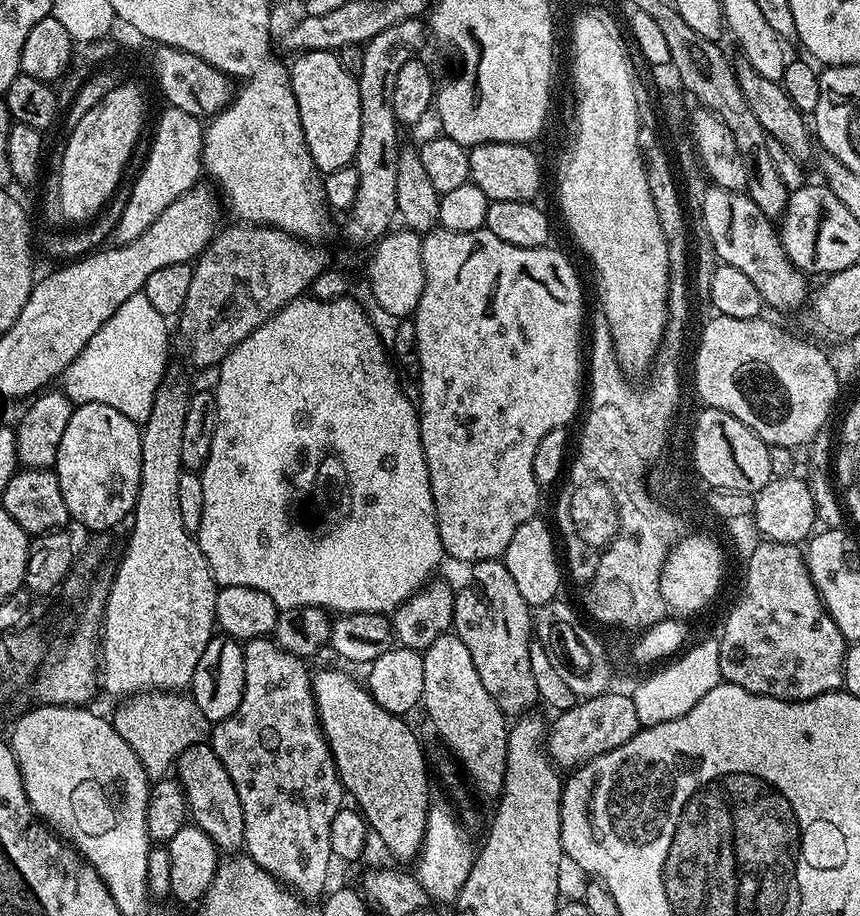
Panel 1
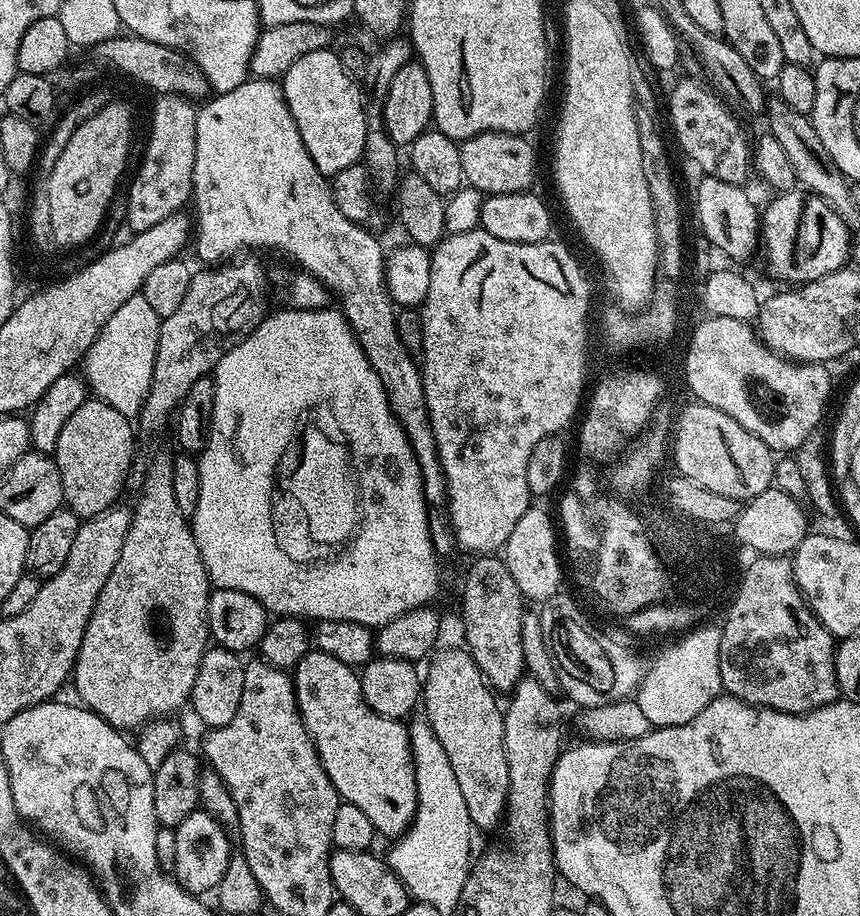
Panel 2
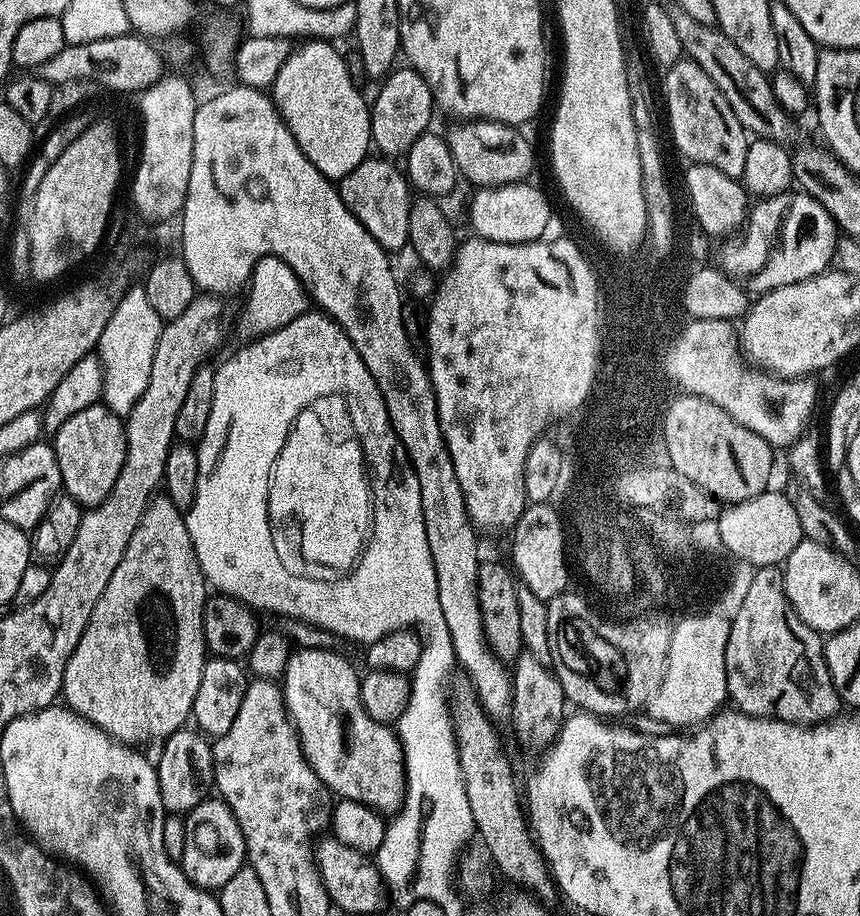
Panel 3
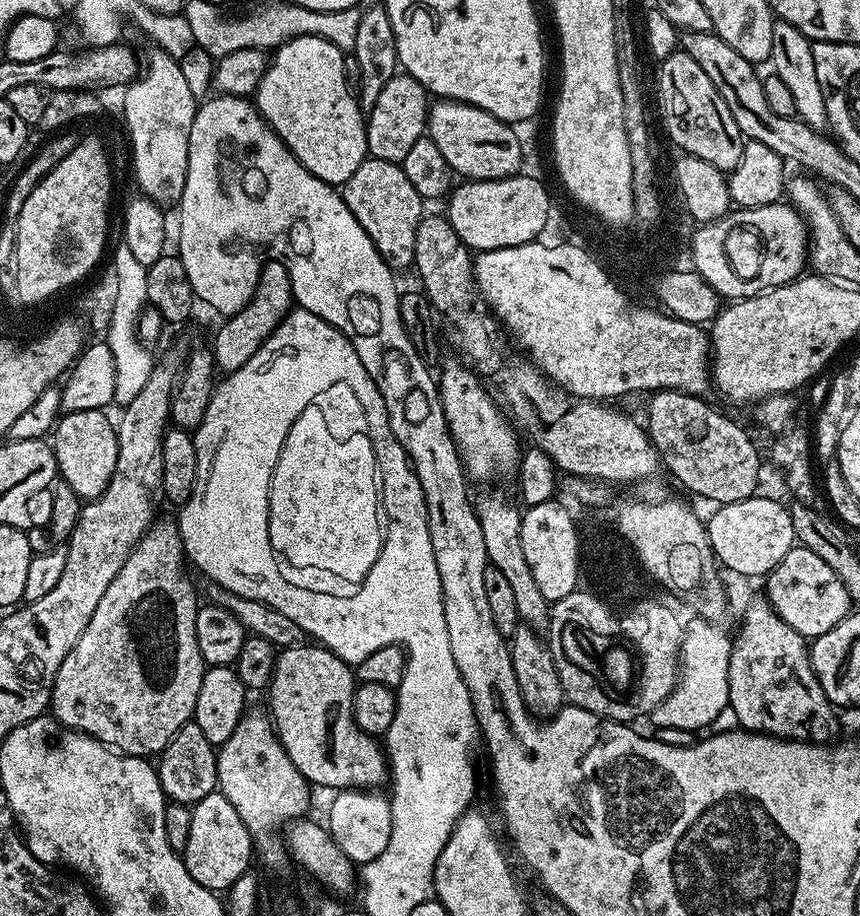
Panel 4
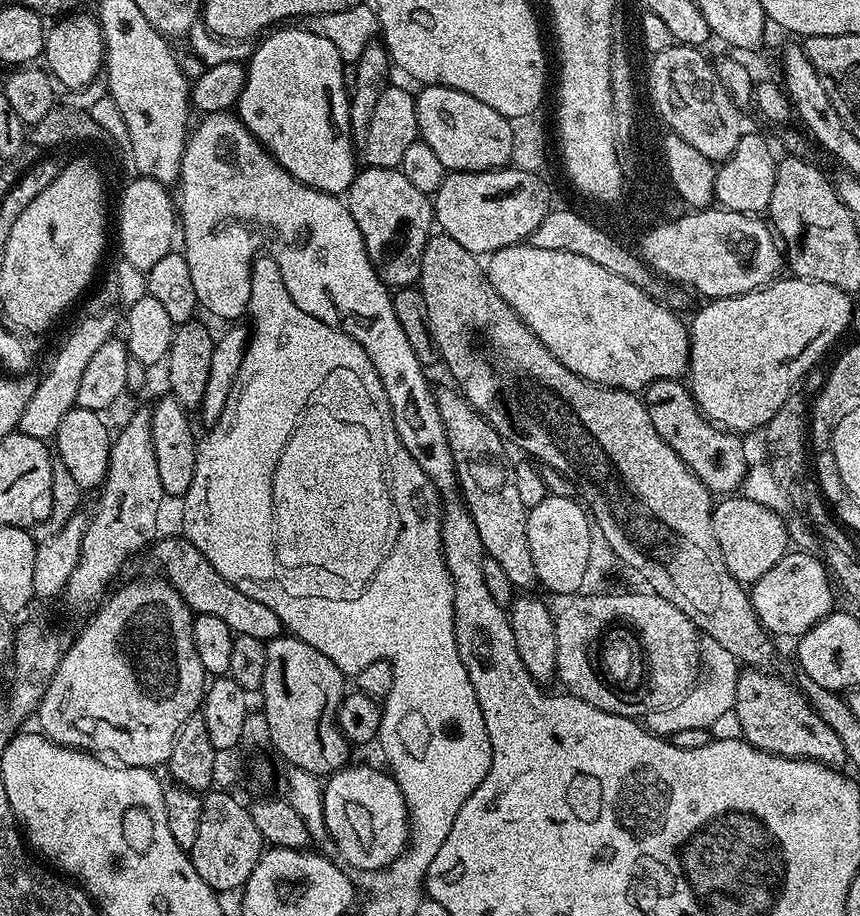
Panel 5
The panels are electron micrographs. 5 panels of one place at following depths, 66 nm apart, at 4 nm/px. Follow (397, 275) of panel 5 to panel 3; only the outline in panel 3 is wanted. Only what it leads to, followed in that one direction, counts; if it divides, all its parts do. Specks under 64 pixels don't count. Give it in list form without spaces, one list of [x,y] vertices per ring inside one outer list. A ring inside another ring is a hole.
[[[369,158],[362,161],[358,166],[354,166],[354,170],[350,170],[350,174],[346,174],[338,181],[339,203],[348,208],[350,214],[354,214],[354,218],[358,218],[358,222],[362,222],[364,229],[389,254],[395,254],[400,247],[405,247],[408,244],[408,206],[410,203],[410,195],[408,196],[410,185],[405,173],[397,165],[396,169],[392,164],[395,163],[388,158]]]

